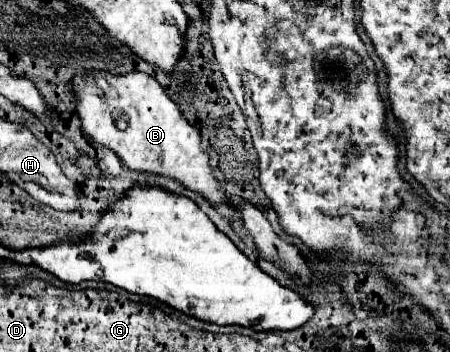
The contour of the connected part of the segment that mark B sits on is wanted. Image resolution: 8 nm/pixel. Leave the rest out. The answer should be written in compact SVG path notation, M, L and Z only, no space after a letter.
M139 71L123 77L111 73L83 73L75 77L73 87L83 131L95 143L113 151L127 169L175 179L183 187L203 195L221 217L235 225L235 233L241 237L247 235L235 207L213 177L209 157L201 149L197 129L181 115L179 107L167 97L165 89L153 77Z

